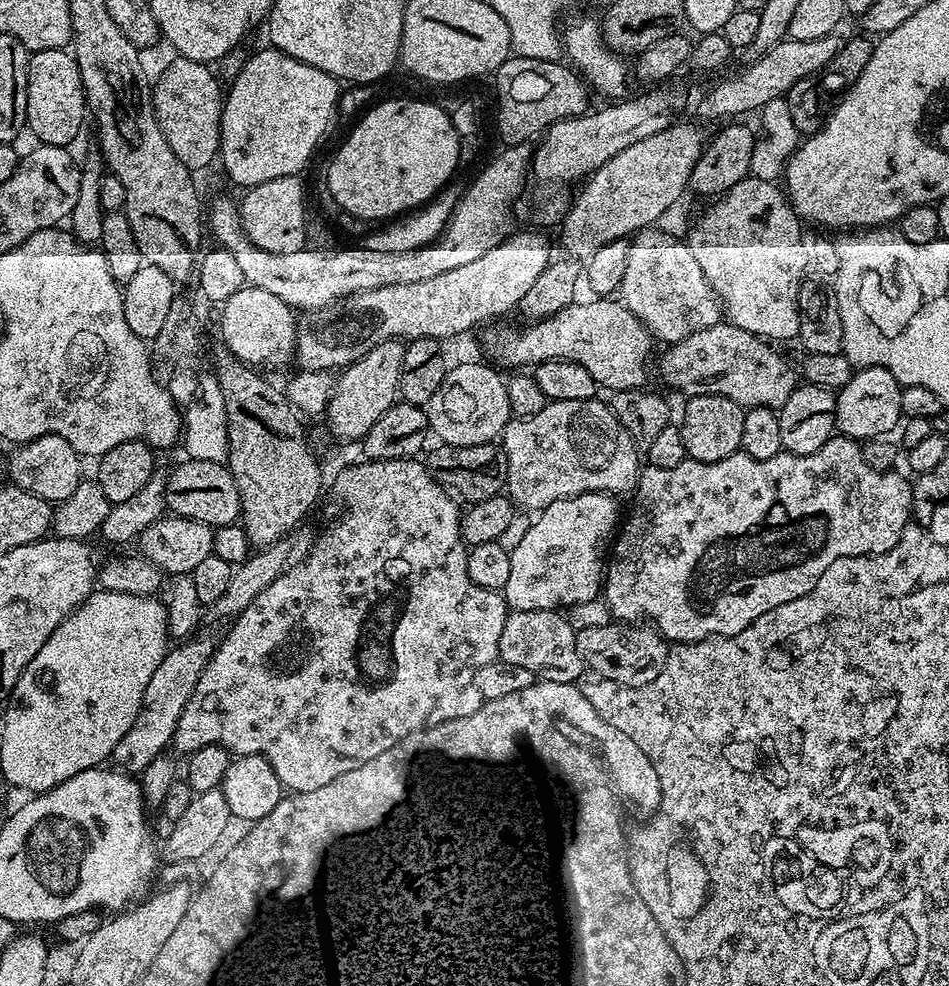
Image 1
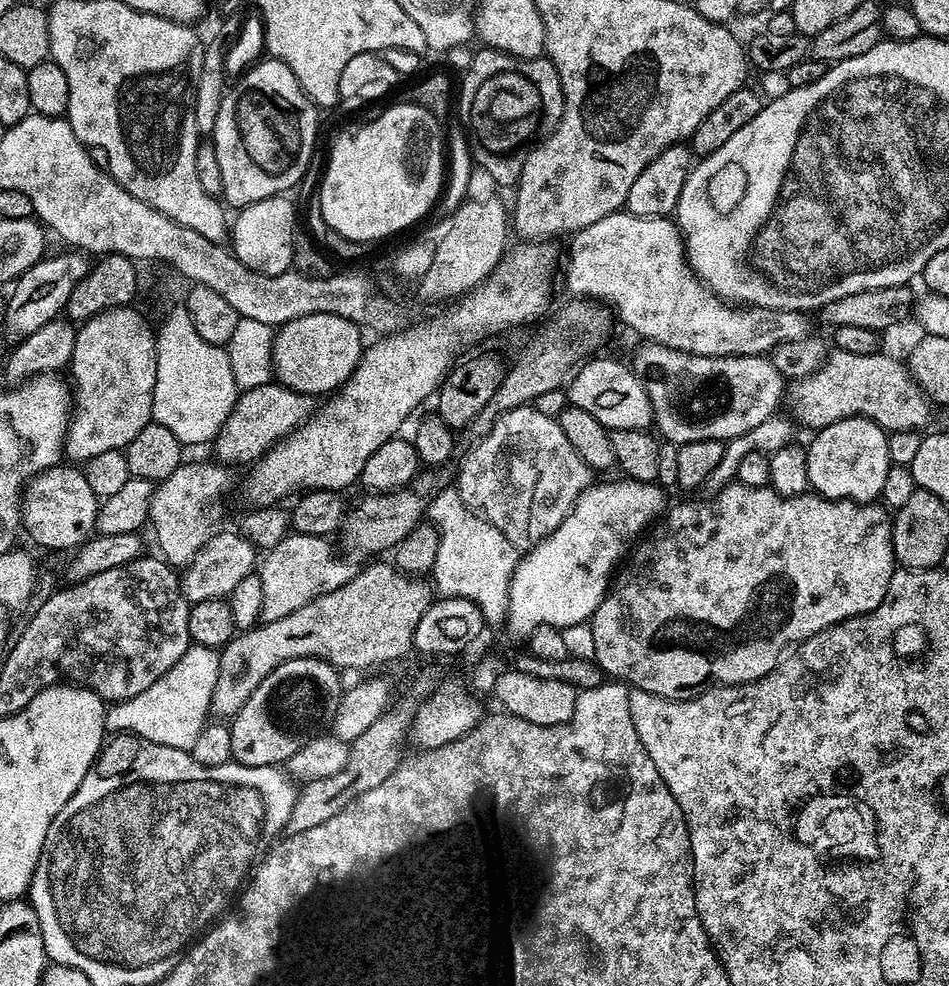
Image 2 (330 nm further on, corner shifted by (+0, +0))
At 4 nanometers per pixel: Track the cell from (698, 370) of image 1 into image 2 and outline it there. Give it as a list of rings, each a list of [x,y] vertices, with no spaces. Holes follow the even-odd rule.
[[[880,350],[870,354],[829,351],[818,370],[787,385],[786,406],[788,402],[791,419],[811,430],[825,428],[851,416],[872,420],[889,434],[924,430],[922,428],[932,420],[933,405],[912,379],[908,368],[882,353]]]

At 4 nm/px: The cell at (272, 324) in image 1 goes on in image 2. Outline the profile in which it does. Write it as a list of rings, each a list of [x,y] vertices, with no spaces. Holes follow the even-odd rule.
[[[306,314],[279,325],[274,332],[272,348],[275,379],[303,396],[320,398],[335,393],[352,377],[364,353],[366,340],[360,335],[360,325],[338,314]]]

